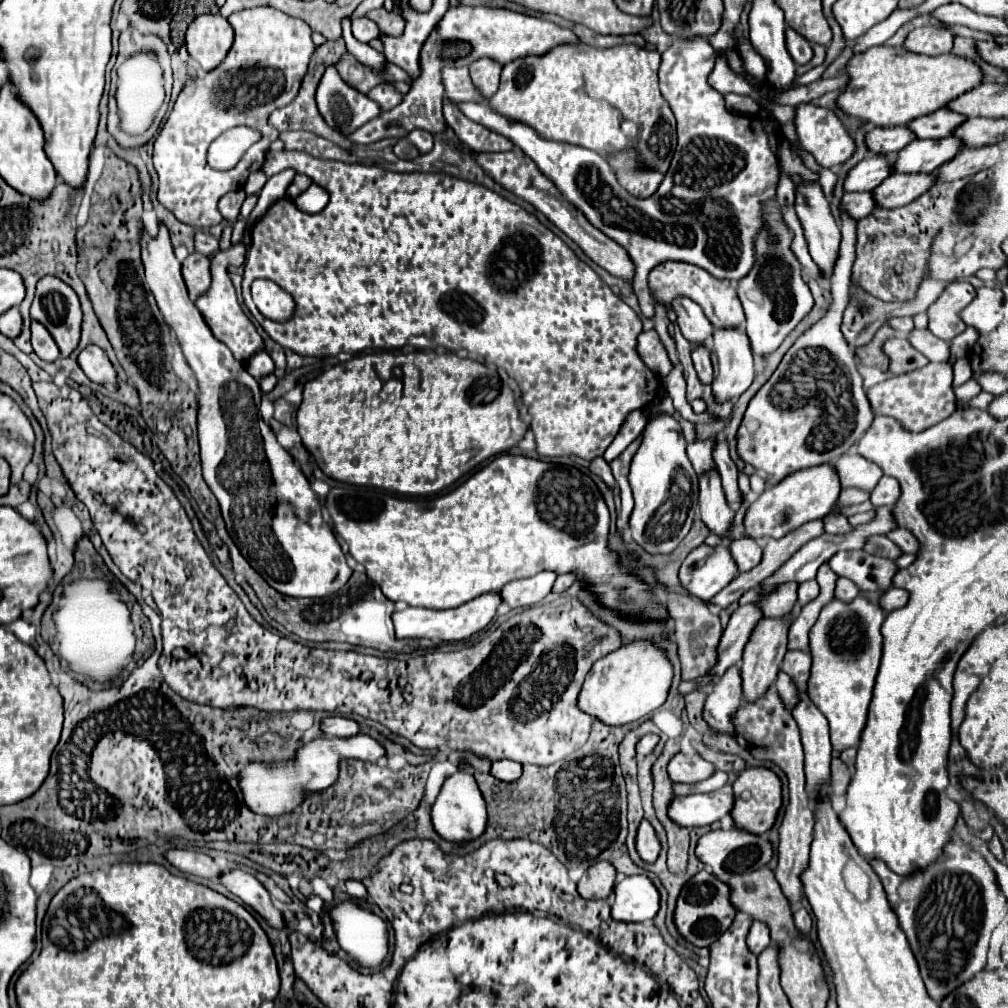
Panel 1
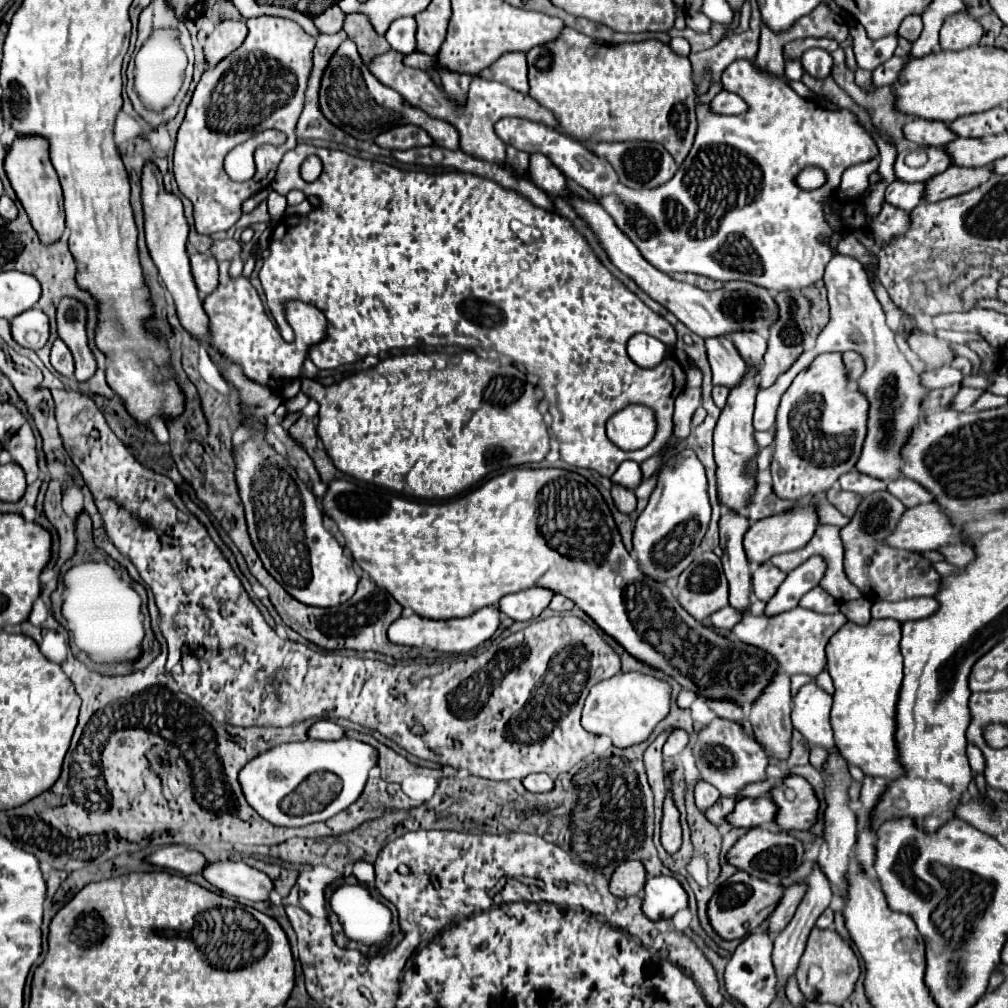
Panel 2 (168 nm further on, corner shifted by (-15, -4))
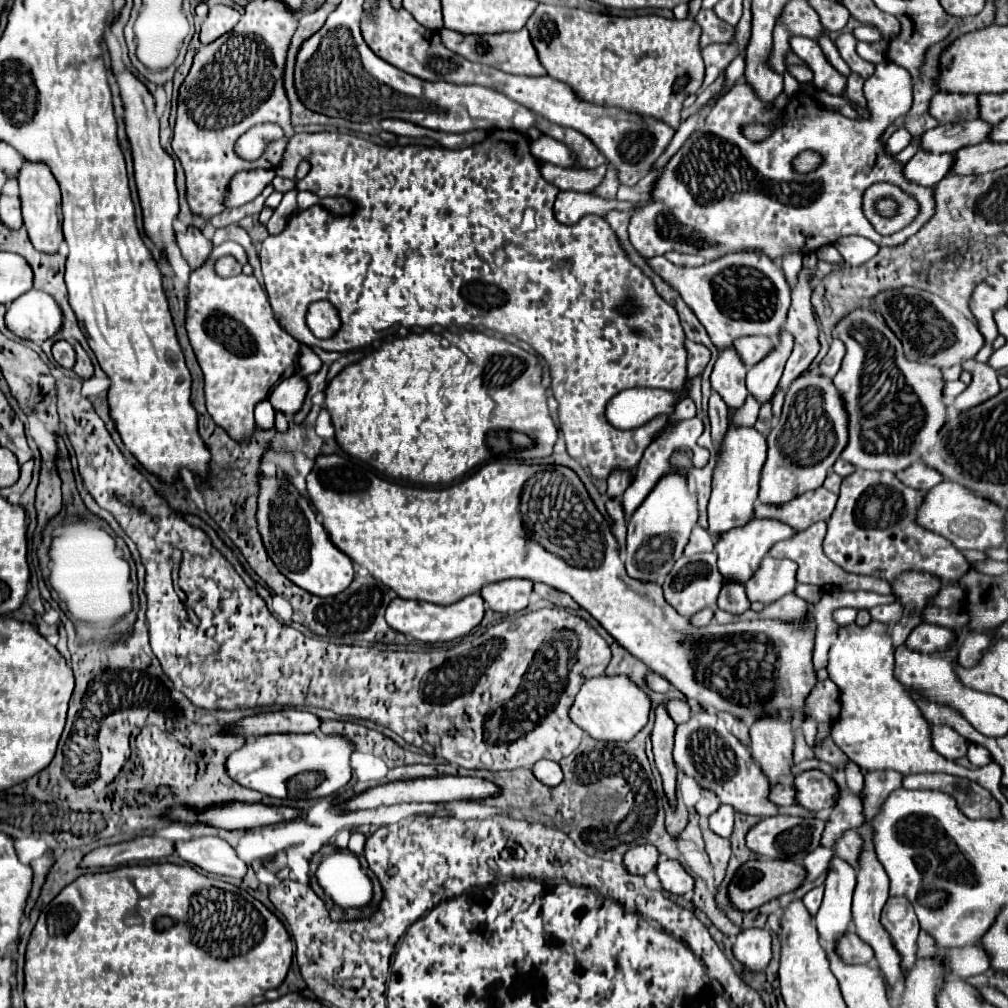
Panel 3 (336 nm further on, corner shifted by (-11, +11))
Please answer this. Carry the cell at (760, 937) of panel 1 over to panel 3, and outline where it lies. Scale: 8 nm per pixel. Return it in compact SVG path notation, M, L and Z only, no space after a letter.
M819 847L803 859L803 867L807 869L807 881L797 891L793 891L793 899L801 899L807 891L811 891L811 887L823 885L825 875L827 875L827 867L829 867L829 861L833 855L835 855L833 849Z

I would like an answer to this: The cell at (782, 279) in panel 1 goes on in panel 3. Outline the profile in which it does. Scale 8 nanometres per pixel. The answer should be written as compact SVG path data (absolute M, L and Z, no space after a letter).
M781 329L775 341L775 349L771 349L771 353L767 353L767 357L759 361L759 365L753 365L747 371L747 389L759 399L759 403L771 399L783 373L785 361L791 355L791 349L793 349L793 335L787 329Z

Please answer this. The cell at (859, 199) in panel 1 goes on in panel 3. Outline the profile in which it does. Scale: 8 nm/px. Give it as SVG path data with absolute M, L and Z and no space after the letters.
M917 151L913 159L905 165L903 175L907 181L915 181L923 187L933 187L937 185L951 169L953 165L953 153L927 153L927 151Z

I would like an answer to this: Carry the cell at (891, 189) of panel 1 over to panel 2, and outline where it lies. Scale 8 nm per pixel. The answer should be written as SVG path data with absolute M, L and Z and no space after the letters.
M951 166L947 168L947 172L935 176L935 180L927 180L927 202L939 202L951 196L965 194L985 184L991 176L993 176L991 166L979 166L979 168Z

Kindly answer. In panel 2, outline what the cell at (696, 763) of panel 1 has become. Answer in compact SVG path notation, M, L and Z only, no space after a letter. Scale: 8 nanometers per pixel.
M699 782L695 786L695 802L697 802L697 808L701 812L705 812L707 808L711 808L717 800L719 800L719 792L715 788L711 788L711 784Z

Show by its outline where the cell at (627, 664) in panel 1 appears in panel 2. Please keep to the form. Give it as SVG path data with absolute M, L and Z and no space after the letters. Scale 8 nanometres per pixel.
M627 672L595 684L585 700L581 726L597 736L609 736L613 746L629 748L645 742L653 728L669 714L671 686L655 676Z

